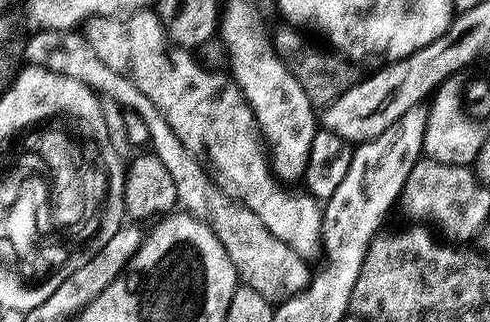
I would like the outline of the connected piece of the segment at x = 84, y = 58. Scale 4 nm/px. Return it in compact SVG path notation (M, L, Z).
M73 32L70 38L63 38L57 44L57 48L45 58L43 65L54 74L77 80L91 91L112 98L124 111L139 114L141 120L145 120L145 128L149 128L151 137L150 149L157 156L157 160L165 164L173 184L177 184L179 206L186 213L192 214L198 222L210 226L217 240L221 240L225 252L229 252L229 260L233 260L233 268L242 285L253 288L253 292L261 292L261 296L265 296L267 302L278 304L302 292L307 283L312 281L313 274L307 267L310 266L308 259L293 252L293 248L289 248L289 244L273 236L273 233L269 232L265 224L249 208L229 197L212 180L198 159L181 144L181 140L169 126L169 121L154 106L153 101L149 100L145 92L141 92L141 89L133 84L133 80L122 75L121 72L109 68L97 53L93 52L93 48L82 33Z

